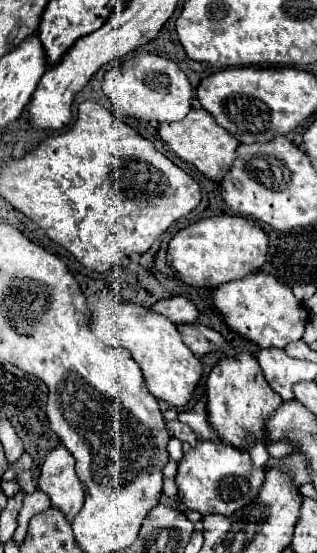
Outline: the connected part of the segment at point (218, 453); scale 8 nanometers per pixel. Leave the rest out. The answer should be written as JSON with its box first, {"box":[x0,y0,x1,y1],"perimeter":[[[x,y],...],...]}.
{"box":[175,440,265,514],"perimeter":[[[199,440],[195,448],[183,446],[183,458],[179,462],[179,470],[175,476],[177,496],[189,508],[207,514],[233,514],[241,506],[247,506],[257,498],[257,490],[265,478],[263,470],[257,470],[247,452],[241,452],[223,442]]]}

